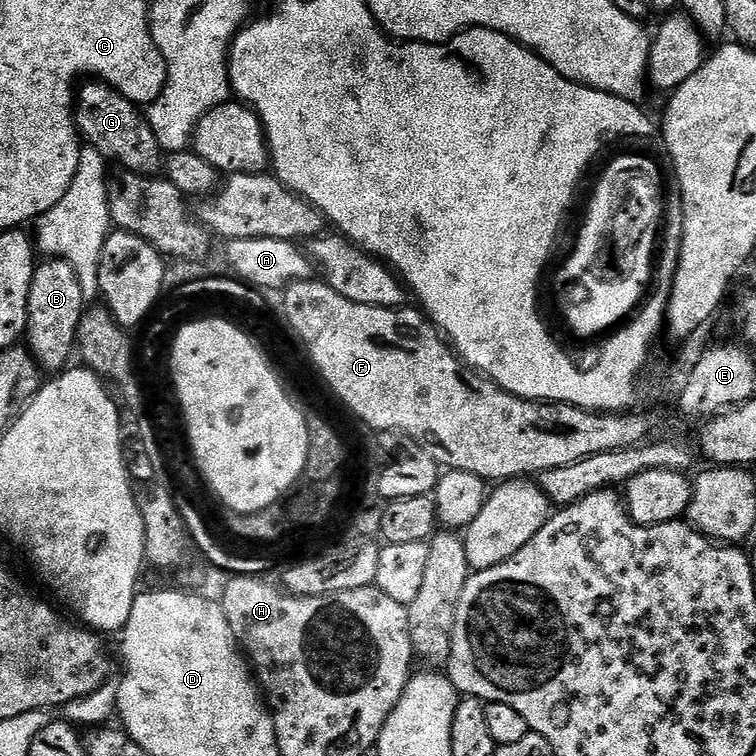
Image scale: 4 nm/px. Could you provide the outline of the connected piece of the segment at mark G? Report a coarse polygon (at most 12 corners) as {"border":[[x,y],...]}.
{"border":[[103,81],[79,89],[81,137],[125,171],[164,151],[143,109]]}

